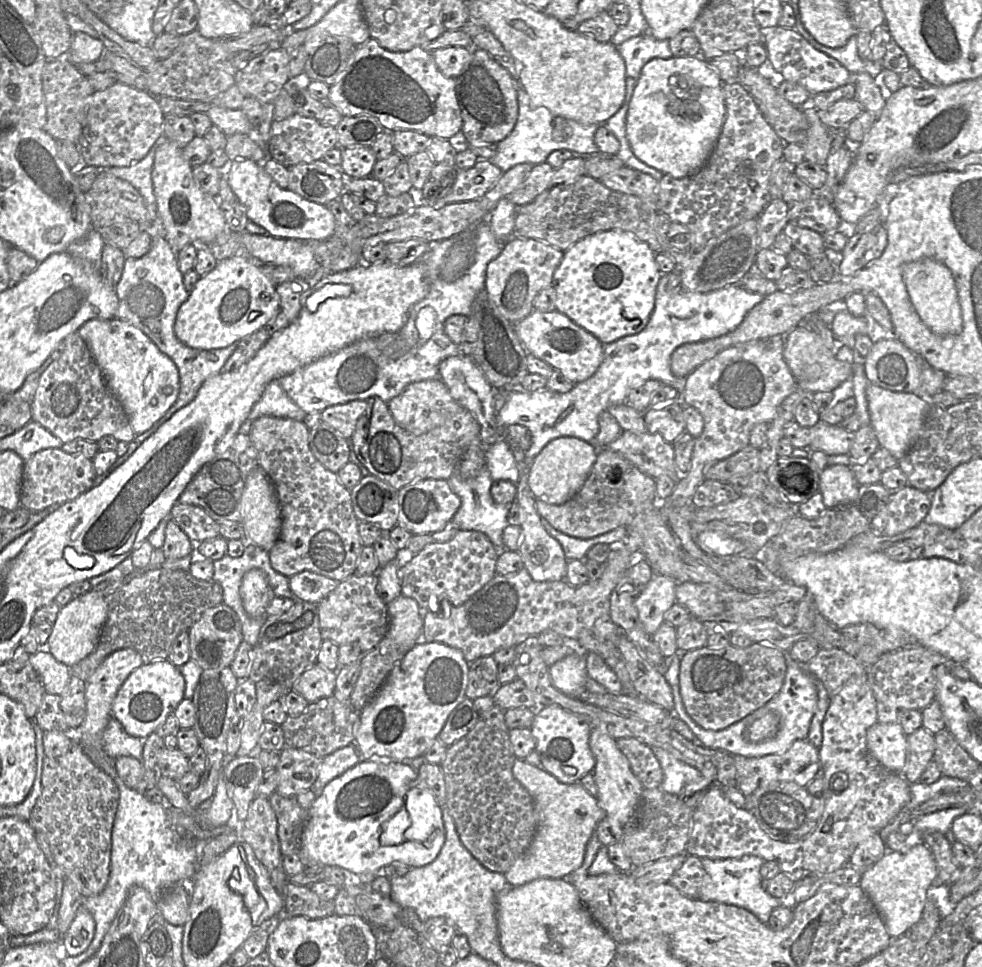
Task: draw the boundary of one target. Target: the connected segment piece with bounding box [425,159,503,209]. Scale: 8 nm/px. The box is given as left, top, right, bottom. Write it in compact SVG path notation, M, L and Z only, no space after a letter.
M479 159L473 167L457 172L450 191L444 197L430 199L425 203L439 209L452 203L480 199L493 188L502 173L499 167L487 159Z

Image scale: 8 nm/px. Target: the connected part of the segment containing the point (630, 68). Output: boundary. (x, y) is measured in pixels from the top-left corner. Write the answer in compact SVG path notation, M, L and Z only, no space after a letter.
M648 31L642 35L630 38L618 46L618 51L624 59L626 76L638 79L644 65L654 59L668 59L673 56L669 48L669 40L658 40Z

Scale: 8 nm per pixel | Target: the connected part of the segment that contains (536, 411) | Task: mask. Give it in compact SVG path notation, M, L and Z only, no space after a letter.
M662 274L662 276L659 280L659 283L657 285L656 297L655 297L655 309L654 309L653 314L651 315L651 318L650 318L647 326L645 327L645 329L642 330L638 334L625 336L625 337L620 338L620 339L618 339L614 342L611 342L609 344L604 344L604 358L603 358L603 361L600 364L597 371L590 378L588 378L585 381L576 383L574 385L573 389L570 390L569 392L566 392L566 393L554 392L554 391L550 391L548 389L542 389L542 390L533 391L533 392L524 391L524 390L521 390L521 389L513 389L512 391L509 392L504 406L497 413L497 422L502 426L521 425L521 426L524 426L524 427L529 429L529 431L531 433L531 436L532 436L532 444L531 444L531 447L527 451L525 451L525 459L526 459L526 462L528 464L532 464L532 461L541 452L541 450L549 442L551 442L552 440L554 440L556 438L576 437L576 438L582 439L586 442L594 443L595 437L596 437L597 433L599 432L599 423L598 423L599 415L602 412L607 411L607 409L611 406L626 403L627 402L627 397L629 396L630 392L633 389L635 389L637 387L640 387L641 385L643 385L645 382L647 382L649 380L659 380L662 383L664 383L665 385L674 387L679 392L679 399L682 402L682 395L683 395L683 392L685 390L687 378L686 377L681 377L681 376L676 376L676 375L673 374L673 372L671 370L671 357L672 357L672 354L674 353L674 351L679 346L681 346L683 344L717 338L717 337L720 337L722 335L725 335L725 334L733 331L734 329L736 329L743 322L744 318L750 312L750 310L752 310L756 305L761 303L763 301L763 299L765 298L764 295L761 295L761 294L756 293L756 292L748 291L748 290L744 289L743 287L741 287L739 285L730 285L730 286L724 287L722 289L715 290L715 291L708 292L708 293L686 292L686 291L683 291L683 290L680 290L677 293L670 293L670 292L667 291L667 284L668 284L668 280L666 281L666 278L663 278L663 274Z

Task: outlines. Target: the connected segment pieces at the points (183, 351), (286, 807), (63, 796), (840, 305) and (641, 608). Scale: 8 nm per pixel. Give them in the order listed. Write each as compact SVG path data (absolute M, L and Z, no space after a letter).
M154 144L150 149L150 151L145 155L145 157L143 157L141 160L129 166L109 167L107 169L101 169L101 170L107 170L109 173L113 174L114 176L129 182L132 186L134 186L138 190L138 192L141 194L141 196L145 201L145 205L148 212L147 229L142 231L147 232L152 237L152 245L148 253L146 253L144 256L140 258L125 259L122 275L115 288L115 292L118 297L118 308L117 308L115 317L121 320L125 320L130 324L136 326L140 330L142 330L156 344L156 346L159 348L161 352L163 352L169 358L171 358L171 360L176 364L179 371L180 389L179 389L179 394L175 403L167 410L167 412L158 421L156 421L151 428L149 428L148 430L146 430L141 434L135 435L134 439L129 443L127 452L123 456L118 457L117 461L111 466L111 468L107 472L105 472L100 476L97 475L94 481L94 485L99 485L101 482L103 482L116 468L118 468L121 464L123 464L148 437L150 437L154 432L158 430L158 428L161 425L163 425L167 420L169 420L175 412L177 412L179 409L189 404L195 398L203 382L209 377L221 372L222 367L224 366L224 364L226 363L228 358L232 355L232 353L234 352L234 350L238 345L238 341L236 341L224 348L212 349L212 350L199 350L199 349L188 347L187 345L182 343L174 333L174 323L175 323L177 311L180 308L181 304L184 301L186 301L190 293L186 291L183 285L184 274L181 273L180 270L178 269L178 263L176 258L177 252L175 252L170 247L170 245L165 239L164 227L163 227L161 218L159 216L159 213L157 211L157 202L156 202L156 197L154 195L154 188L153 188L153 182L152 182L152 168L154 164L155 150L157 146L158 145Z
M311 789L293 795L281 795L276 790L269 796L270 805L277 817L277 835L283 856L298 855L301 836L316 797Z
M72 742L68 751L57 761L57 773L52 782L42 788L27 821L35 831L45 834L54 860L64 877L71 880L84 897L96 896L105 888L110 874L111 834L119 790L112 778L90 760L81 743Z
M845 301L834 302L834 304L836 304L837 314L831 324L831 330L839 342L837 347L843 344L852 348L857 334L867 335L874 344L881 338L890 336L867 312L867 309L863 316L855 317L847 310Z
M655 574L637 595L635 606L645 631L653 636L665 621L664 615L676 603L678 581L670 576Z

